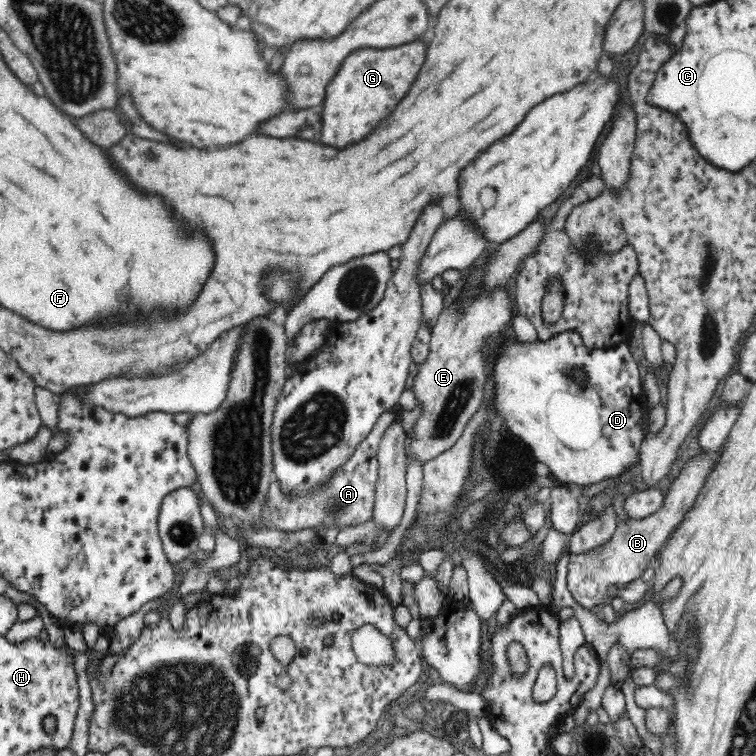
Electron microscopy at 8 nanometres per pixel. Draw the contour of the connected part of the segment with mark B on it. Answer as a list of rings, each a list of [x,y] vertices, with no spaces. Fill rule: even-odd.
[[[701,452],[691,457],[672,482],[662,508],[643,519],[619,520],[616,530],[603,546],[583,554],[571,553],[568,560],[567,587],[574,601],[582,608],[600,606],[604,600],[612,598],[608,592],[616,586],[622,590],[633,580],[638,580],[648,566],[655,564],[656,558],[668,542],[669,534],[684,520],[686,513],[694,506],[699,491],[704,487],[708,474],[713,470],[719,454]]]

